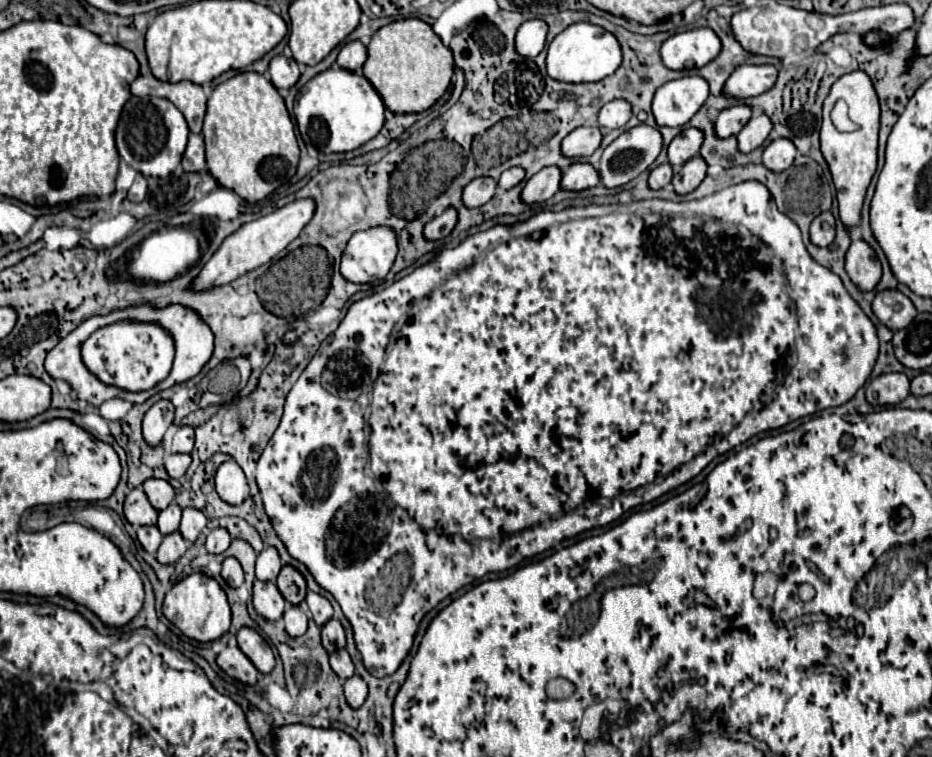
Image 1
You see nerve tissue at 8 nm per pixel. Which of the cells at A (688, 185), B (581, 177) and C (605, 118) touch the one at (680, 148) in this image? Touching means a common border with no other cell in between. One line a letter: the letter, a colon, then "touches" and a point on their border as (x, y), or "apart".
A: touches (687, 161)
B: apart
C: apart

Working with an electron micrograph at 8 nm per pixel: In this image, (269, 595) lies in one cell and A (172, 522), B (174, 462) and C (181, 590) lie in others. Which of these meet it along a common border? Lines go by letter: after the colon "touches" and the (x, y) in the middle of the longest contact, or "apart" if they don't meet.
A: apart
B: apart
C: apart

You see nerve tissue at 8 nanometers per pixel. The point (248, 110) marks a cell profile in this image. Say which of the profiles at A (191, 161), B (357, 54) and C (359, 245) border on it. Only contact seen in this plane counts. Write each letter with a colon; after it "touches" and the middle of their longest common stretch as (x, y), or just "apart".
A: touches (204, 152)
B: apart
C: apart

